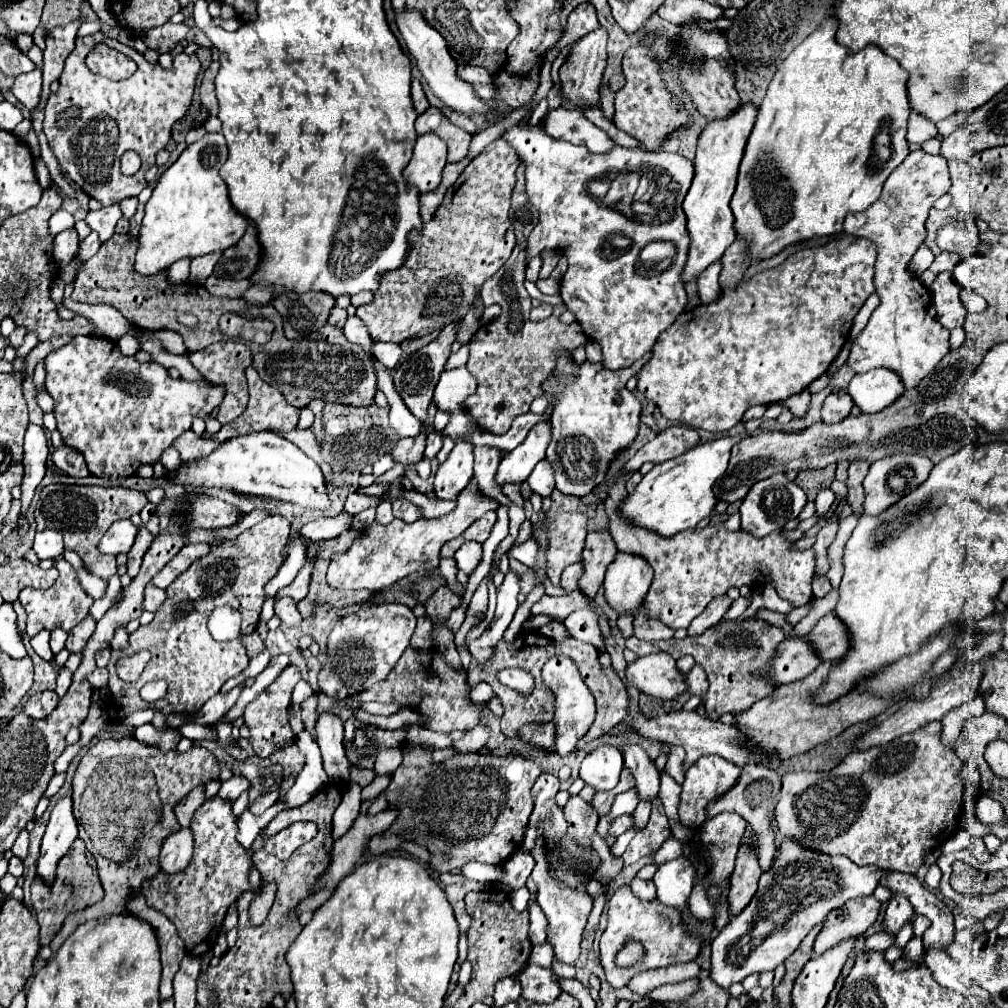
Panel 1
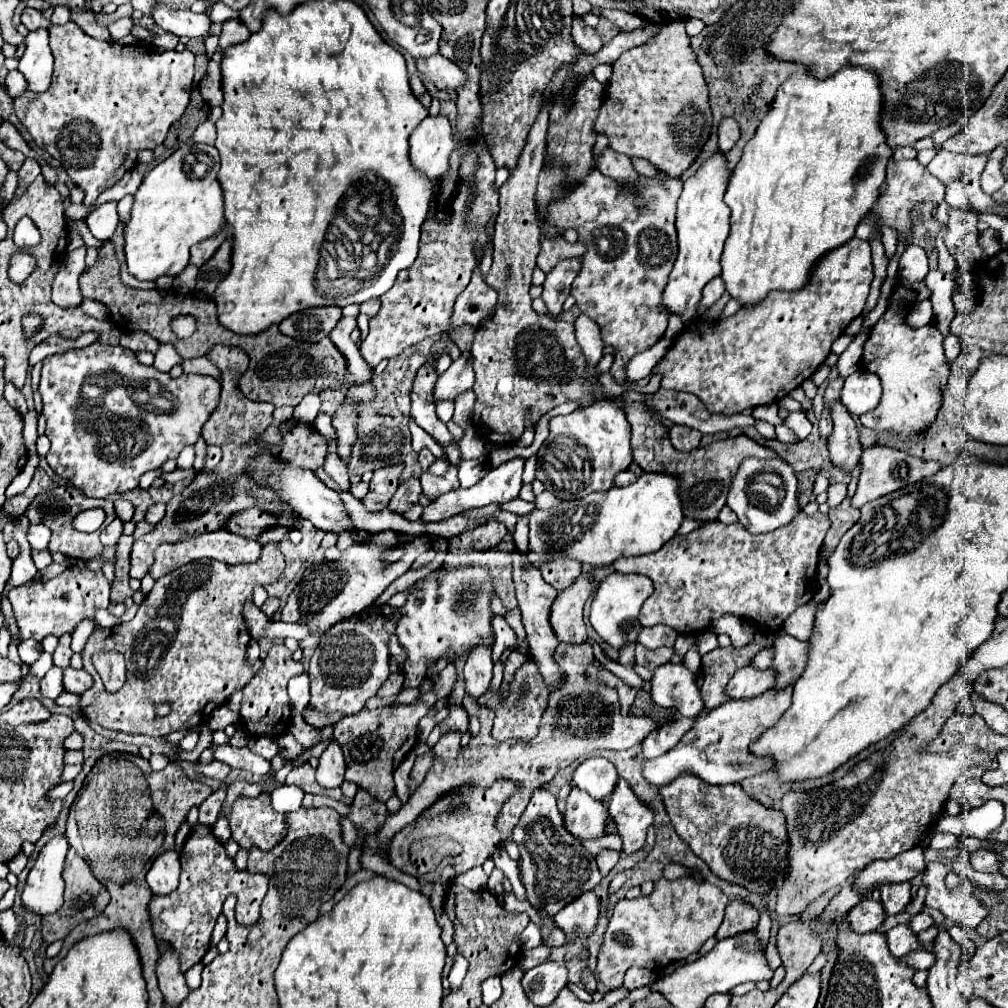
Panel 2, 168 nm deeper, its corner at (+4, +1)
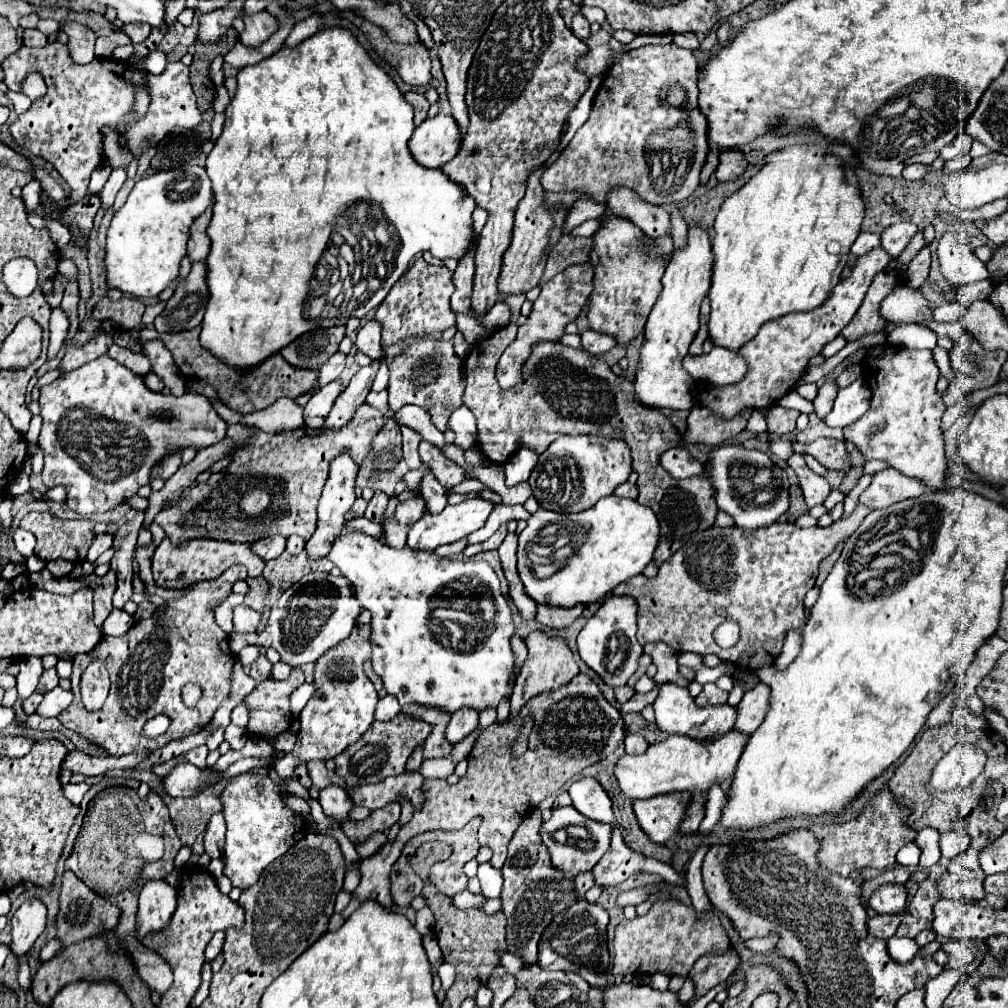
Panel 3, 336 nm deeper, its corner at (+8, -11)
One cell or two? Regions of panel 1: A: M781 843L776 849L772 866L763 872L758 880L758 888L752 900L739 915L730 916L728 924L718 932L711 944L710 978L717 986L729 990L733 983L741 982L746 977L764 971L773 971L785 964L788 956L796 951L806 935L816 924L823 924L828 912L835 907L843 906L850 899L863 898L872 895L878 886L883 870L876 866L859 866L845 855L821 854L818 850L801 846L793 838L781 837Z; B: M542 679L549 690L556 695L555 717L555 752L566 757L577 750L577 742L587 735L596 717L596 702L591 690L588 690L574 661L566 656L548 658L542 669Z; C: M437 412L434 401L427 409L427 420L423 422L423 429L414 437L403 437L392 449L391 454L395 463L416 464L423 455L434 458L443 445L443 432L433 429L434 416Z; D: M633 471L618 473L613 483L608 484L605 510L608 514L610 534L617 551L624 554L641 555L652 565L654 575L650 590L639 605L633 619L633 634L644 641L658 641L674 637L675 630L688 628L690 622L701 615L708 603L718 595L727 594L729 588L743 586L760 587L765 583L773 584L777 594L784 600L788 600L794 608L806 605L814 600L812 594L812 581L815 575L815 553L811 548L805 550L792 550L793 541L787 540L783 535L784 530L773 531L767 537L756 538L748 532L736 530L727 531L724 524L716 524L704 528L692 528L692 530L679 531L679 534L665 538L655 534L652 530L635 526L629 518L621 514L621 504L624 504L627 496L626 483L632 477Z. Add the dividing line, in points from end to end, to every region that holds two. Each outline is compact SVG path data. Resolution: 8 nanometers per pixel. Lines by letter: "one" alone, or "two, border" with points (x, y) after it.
A: one
B: one
C: two, border (433, 429), (426, 435), (423, 454)
D: two, border (645, 600), (644, 607), (647, 613), (651, 617), (657, 617), (674, 630)

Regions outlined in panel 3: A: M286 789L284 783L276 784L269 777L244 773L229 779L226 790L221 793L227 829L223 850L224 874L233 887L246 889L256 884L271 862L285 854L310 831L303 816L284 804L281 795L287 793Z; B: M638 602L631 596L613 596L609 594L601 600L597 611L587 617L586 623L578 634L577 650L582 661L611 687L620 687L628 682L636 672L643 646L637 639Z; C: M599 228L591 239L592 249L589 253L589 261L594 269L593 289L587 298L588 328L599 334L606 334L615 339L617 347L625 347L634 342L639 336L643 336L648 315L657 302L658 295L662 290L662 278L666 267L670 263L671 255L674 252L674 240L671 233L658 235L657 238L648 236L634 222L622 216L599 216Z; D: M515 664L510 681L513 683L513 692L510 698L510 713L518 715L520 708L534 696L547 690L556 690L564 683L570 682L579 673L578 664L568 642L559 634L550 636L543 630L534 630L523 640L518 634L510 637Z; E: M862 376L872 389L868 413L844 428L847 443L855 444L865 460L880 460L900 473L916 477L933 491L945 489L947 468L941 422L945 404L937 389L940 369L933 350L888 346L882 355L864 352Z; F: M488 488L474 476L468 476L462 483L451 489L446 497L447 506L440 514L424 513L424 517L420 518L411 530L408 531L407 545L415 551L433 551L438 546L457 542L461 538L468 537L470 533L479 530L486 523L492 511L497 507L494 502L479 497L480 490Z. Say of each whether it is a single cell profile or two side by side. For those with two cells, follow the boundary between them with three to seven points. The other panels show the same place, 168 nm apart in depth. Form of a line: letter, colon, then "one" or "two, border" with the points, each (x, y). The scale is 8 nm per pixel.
A: one
B: one
C: one
D: two, border (525, 640), (527, 655), (514, 678), (514, 683)
E: one
F: two, border (478, 497), (468, 497), (458, 503), (447, 503)

